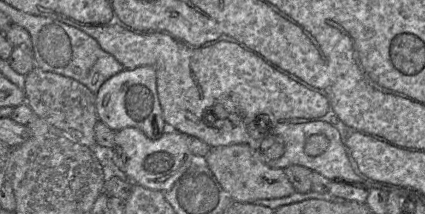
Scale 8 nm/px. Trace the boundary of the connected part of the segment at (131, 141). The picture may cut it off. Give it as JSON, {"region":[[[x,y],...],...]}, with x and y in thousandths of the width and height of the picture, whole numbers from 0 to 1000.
{"region":[[[393,575],[388,579],[388,617],[374,650],[365,654],[348,645],[325,598],[289,598],[273,617],[266,687],[247,715],[256,724],[259,743],[264,743],[271,771],[296,813],[308,850],[355,888],[381,897],[400,888],[409,855],[424,836],[447,780],[454,748],[461,743],[445,696],[442,636],[405,603]]]}

